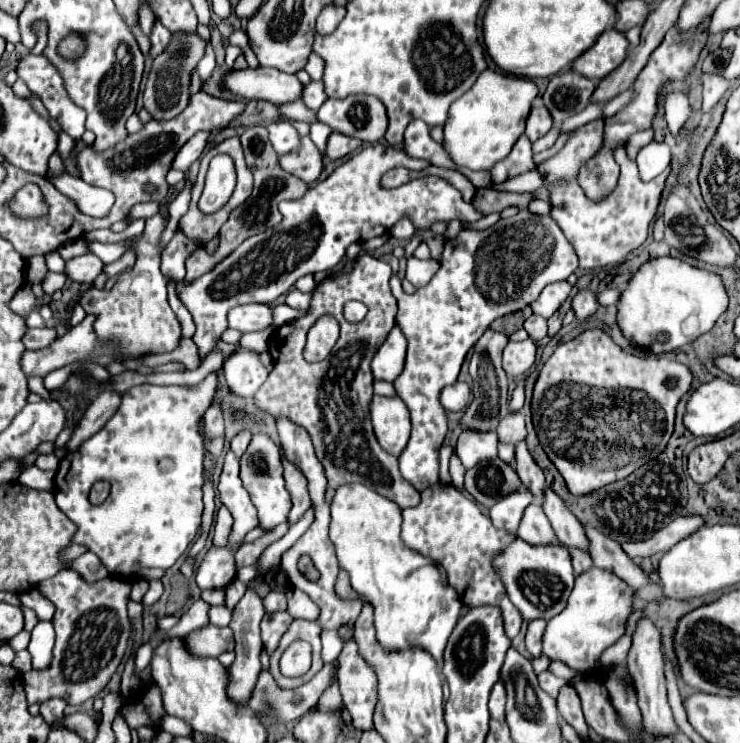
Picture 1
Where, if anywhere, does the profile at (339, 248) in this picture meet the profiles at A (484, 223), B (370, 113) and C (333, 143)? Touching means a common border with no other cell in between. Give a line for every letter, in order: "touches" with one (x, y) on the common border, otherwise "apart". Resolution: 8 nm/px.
A: touches (473, 221)
B: touches (374, 142)
C: touches (352, 153)

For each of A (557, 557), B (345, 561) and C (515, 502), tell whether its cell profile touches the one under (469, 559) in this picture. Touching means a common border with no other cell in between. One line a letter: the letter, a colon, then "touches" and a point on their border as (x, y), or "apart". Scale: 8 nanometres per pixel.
A: touches (501, 582)
B: touches (430, 560)
C: touches (496, 526)

